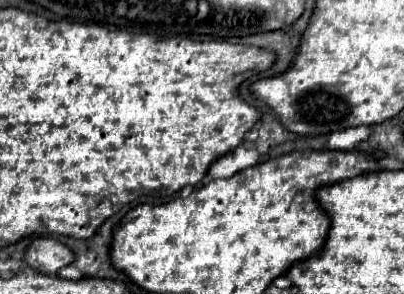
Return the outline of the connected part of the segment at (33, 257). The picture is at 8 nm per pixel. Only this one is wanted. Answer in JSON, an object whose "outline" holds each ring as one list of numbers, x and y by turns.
{"outline":[[35,239,25,253,25,259,33,269,45,275,57,275,61,267,73,263,73,251,57,239]]}

